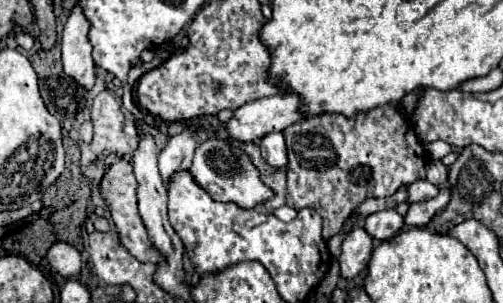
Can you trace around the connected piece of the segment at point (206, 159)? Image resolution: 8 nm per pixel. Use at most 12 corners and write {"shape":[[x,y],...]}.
{"shape":[[204,139],[190,167],[214,199],[252,209],[272,197],[242,145]]}

